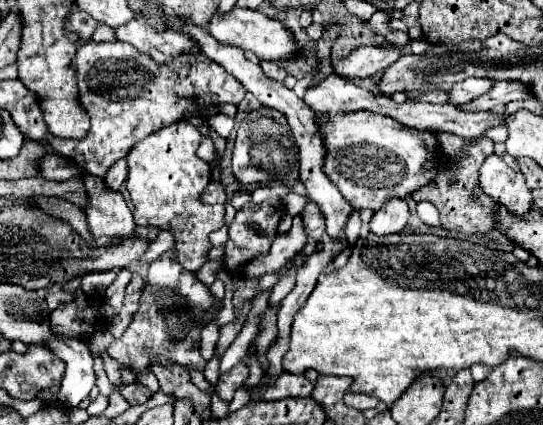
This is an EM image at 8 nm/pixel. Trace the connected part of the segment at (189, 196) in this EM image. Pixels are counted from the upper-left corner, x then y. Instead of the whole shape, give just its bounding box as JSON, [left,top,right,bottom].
[127,123,225,273]

